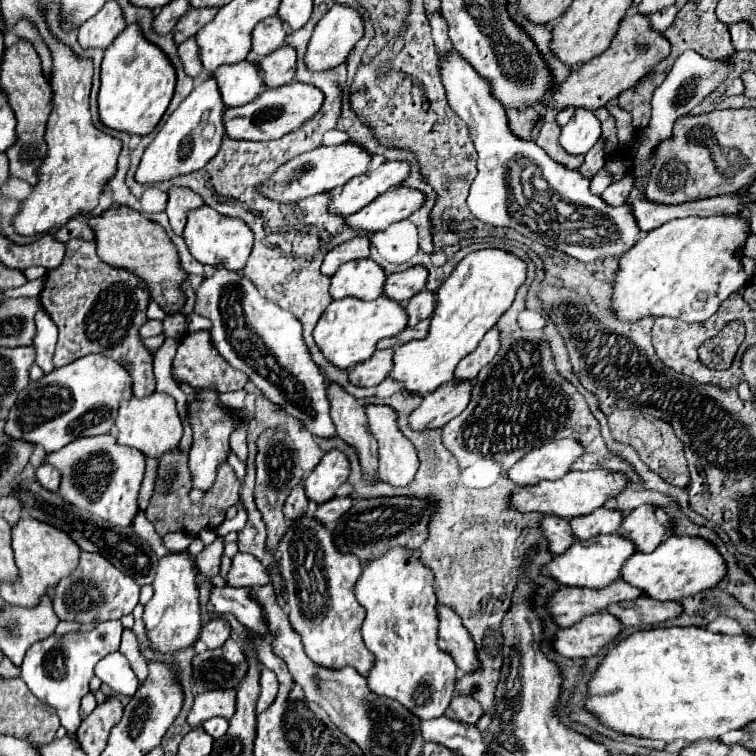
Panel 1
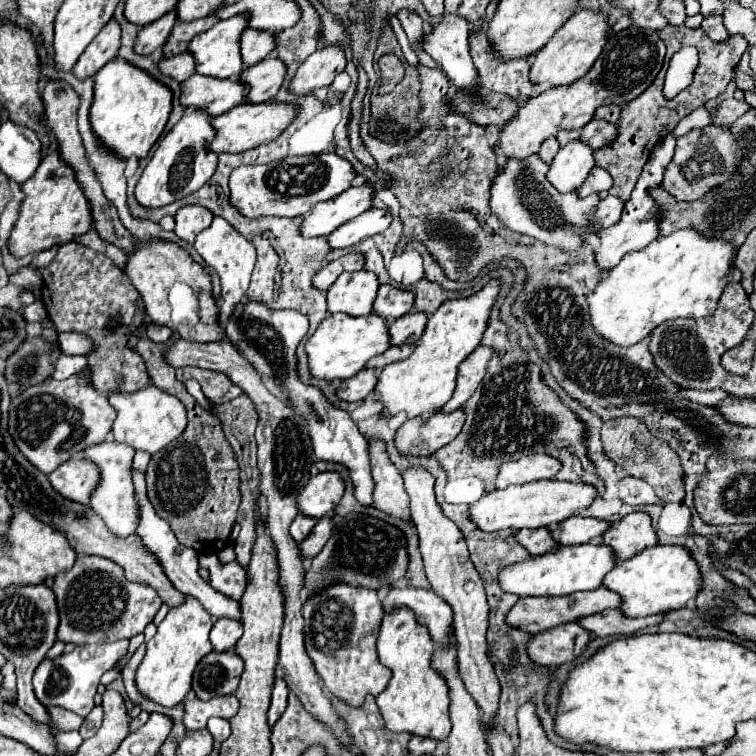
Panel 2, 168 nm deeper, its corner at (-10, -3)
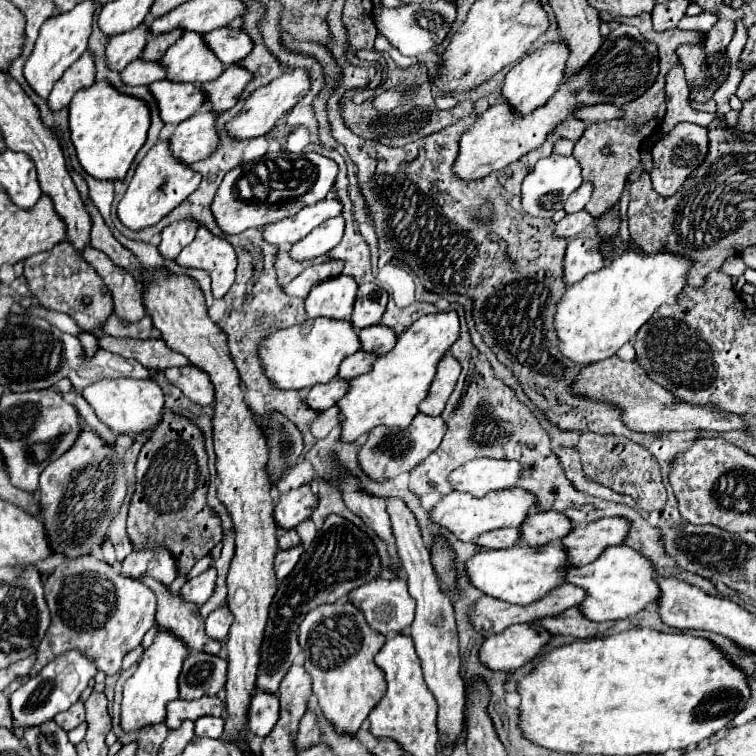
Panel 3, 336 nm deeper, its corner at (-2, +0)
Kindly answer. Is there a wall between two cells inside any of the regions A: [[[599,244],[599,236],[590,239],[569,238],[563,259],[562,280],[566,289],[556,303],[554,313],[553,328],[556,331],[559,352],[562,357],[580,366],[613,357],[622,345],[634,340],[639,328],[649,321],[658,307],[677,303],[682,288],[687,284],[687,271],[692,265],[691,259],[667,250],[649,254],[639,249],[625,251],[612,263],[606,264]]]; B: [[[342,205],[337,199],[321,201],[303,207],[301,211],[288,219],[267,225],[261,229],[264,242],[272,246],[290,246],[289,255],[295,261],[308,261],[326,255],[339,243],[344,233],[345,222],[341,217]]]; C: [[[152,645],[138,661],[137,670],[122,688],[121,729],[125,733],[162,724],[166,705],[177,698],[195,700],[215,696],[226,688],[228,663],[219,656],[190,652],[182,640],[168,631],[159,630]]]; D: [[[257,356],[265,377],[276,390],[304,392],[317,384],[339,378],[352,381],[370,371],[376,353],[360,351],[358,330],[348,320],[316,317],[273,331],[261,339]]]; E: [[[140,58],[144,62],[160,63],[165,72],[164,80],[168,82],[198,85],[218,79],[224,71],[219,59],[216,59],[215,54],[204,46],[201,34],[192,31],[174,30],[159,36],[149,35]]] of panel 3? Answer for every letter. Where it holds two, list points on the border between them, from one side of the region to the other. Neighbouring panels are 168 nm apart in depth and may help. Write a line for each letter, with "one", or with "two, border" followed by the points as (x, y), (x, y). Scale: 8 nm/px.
A: two, border (605, 264), (597, 270), (588, 273), (580, 280), (566, 285)
B: two, border (339, 216), (328, 218), (309, 234), (306, 234), (290, 246)
C: two, border (189, 651), (182, 662), (177, 677), (179, 697)
D: two, border (359, 351), (356, 350), (340, 364), (336, 373), (337, 377)
E: two, border (182, 32), (170, 47), (158, 62)

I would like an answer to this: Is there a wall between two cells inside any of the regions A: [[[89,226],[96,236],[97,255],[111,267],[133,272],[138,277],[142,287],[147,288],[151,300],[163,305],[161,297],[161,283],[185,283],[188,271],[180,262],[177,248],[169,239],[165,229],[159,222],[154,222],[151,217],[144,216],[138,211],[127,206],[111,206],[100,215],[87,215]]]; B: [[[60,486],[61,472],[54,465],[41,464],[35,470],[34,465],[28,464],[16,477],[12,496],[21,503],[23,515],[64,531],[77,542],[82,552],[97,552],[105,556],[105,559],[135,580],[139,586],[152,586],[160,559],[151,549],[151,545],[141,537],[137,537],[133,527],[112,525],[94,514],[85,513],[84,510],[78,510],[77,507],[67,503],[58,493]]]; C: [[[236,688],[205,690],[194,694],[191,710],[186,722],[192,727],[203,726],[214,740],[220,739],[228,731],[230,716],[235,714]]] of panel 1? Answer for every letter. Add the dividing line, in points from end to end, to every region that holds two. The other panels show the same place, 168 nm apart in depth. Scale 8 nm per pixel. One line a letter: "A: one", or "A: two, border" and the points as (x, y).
A: one
B: two, border (36, 470), (35, 478), (48, 490), (57, 492)
C: two, border (228, 719), (223, 716), (213, 716), (203, 725)

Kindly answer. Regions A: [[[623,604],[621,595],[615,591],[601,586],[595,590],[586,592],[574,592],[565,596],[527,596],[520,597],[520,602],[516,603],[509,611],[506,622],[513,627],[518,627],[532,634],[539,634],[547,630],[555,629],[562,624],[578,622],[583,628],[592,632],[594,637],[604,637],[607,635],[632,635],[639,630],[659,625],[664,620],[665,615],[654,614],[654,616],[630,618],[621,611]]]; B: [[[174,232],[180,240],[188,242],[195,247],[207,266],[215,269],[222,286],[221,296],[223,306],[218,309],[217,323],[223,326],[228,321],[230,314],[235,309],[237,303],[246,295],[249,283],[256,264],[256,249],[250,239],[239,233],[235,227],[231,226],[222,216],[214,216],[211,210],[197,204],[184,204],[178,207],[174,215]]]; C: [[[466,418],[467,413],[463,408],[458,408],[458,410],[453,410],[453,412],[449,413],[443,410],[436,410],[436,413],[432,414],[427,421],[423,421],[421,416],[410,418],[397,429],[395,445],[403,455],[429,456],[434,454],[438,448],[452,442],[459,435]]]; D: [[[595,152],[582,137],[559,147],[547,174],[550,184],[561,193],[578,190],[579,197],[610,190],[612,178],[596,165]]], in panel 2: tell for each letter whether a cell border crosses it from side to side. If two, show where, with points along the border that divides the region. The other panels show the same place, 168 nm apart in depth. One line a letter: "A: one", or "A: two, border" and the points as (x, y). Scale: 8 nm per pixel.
A: two, border (619, 607), (603, 609), (583, 616), (577, 621)
B: two, border (214, 216), (209, 225), (195, 237), (192, 244)
C: one
D: two, border (595, 164), (588, 171), (578, 189)

